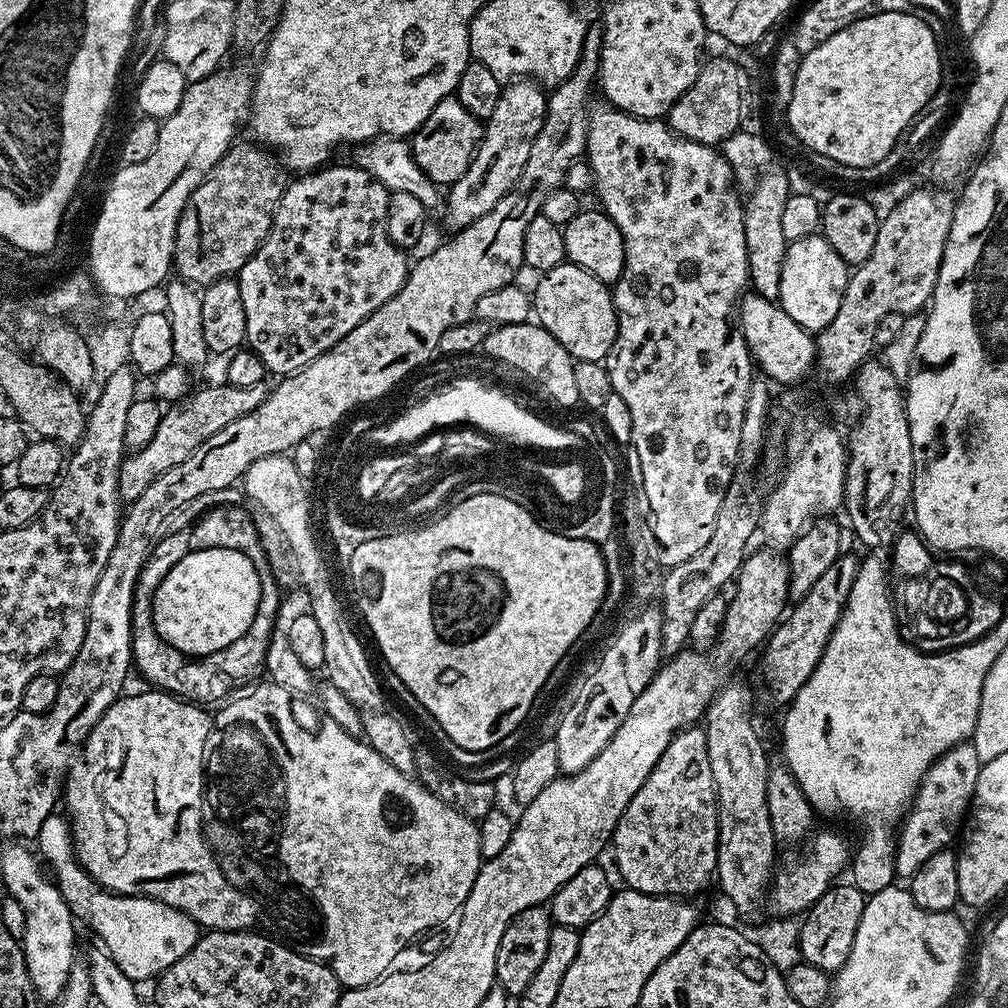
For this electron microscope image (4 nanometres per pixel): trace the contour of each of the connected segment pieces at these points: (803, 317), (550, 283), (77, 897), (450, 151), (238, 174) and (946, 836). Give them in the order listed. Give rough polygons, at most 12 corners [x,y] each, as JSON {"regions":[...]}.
{"regions":[[[823,235],[791,241],[780,307],[830,326],[849,265]],[[571,262],[543,273],[532,307],[573,360],[616,341],[609,285]],[[42,822],[39,855],[77,921],[92,924],[122,974],[159,977],[201,929],[149,896],[101,888]],[[455,95],[410,137],[414,162],[437,186],[466,174],[482,121]],[[233,143],[176,227],[174,272],[232,278],[286,187],[277,153]],[[971,742],[926,770],[896,836],[911,878],[961,835],[982,761]]]}

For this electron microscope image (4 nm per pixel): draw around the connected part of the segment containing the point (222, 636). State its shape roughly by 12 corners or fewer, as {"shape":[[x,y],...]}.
{"shape":[[238,550],[190,551],[154,596],[185,657],[242,638],[262,573]]}

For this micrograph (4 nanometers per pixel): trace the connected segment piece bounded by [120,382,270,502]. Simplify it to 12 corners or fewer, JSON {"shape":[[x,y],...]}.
{"shape":[[221,384],[167,409],[120,463],[121,501],[186,462],[269,391]]}

